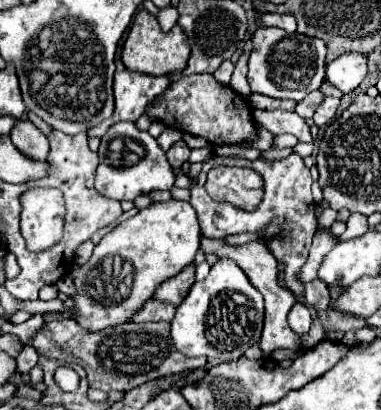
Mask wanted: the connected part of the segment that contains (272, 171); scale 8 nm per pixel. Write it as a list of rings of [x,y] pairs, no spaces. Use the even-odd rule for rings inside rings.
[[[290,154],[284,160],[266,162],[266,160],[246,160],[246,158],[210,158],[204,162],[202,172],[196,178],[196,184],[192,184],[192,206],[196,208],[198,222],[202,228],[202,234],[208,238],[226,238],[242,232],[262,232],[262,241],[266,244],[277,261],[285,266],[284,276],[290,290],[296,294],[304,294],[304,284],[296,280],[296,272],[302,268],[302,264],[308,258],[308,248],[312,244],[312,236],[316,232],[316,216],[314,216],[314,200],[310,194],[310,170],[304,166],[302,158],[298,154]],[[214,166],[240,166],[240,168],[252,168],[262,176],[264,182],[264,198],[256,206],[256,210],[246,212],[236,206],[224,206],[222,202],[214,202],[206,188],[204,180],[210,168]]]

